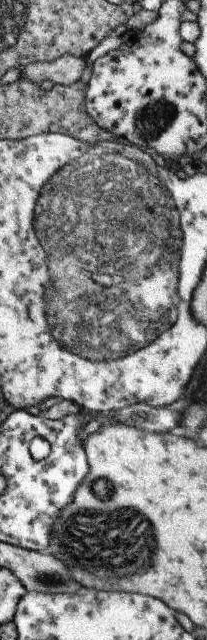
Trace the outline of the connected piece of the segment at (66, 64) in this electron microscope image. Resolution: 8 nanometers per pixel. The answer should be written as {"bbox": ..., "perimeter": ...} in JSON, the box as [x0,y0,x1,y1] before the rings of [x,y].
{"bbox":[21,54,87,85],"perimeter":[[[63,54],[51,62],[36,62],[22,66],[21,77],[40,84],[49,80],[55,85],[70,85],[77,81],[87,63],[83,56]]]}

